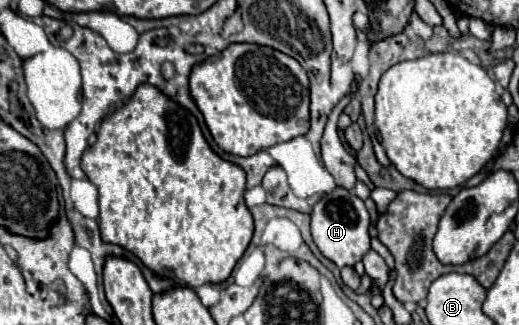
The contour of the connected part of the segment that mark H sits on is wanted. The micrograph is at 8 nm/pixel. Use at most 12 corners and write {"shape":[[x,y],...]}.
{"shape":[[350,190],[322,196],[314,244],[338,268],[370,250],[370,214]]}

